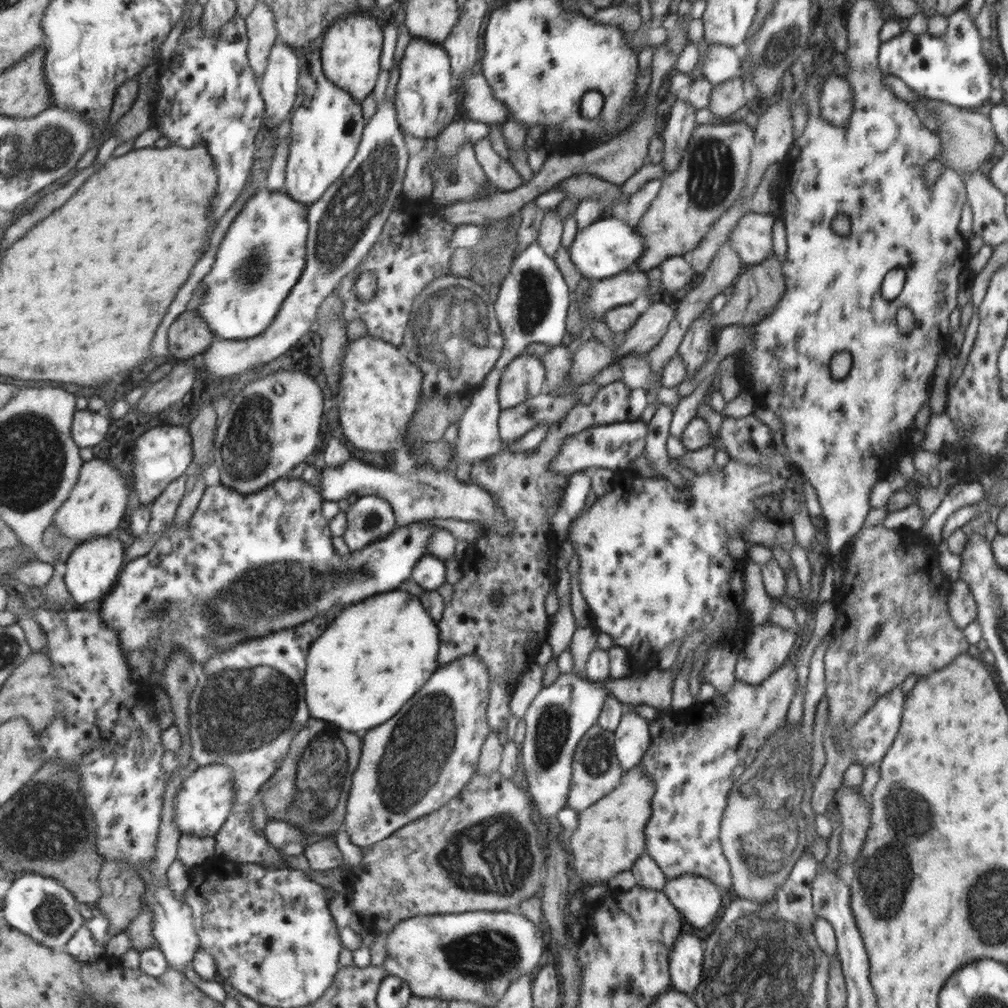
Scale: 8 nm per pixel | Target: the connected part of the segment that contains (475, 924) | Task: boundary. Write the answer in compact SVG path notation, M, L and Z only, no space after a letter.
M467 911L467 914L436 914L414 916L398 922L385 935L385 960L382 966L389 975L400 978L413 996L419 998L441 998L441 1000L463 1000L475 1002L477 1006L494 1007L505 994L511 982L519 976L529 974L541 954L543 940L541 932L520 912Z

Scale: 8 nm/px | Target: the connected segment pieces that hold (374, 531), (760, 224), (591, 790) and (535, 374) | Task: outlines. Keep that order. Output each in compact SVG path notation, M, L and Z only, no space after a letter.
M375 495L358 496L348 507L347 530L343 536L346 546L351 550L361 550L371 542L387 536L395 526L391 505Z
M749 212L729 231L728 242L741 264L757 264L772 254L771 215Z
M597 724L592 729L587 729L573 751L571 761L571 779L569 779L569 791L567 791L566 808L577 813L589 808L595 802L611 792L621 776L623 776L622 763L615 754L615 730L603 730Z
M527 353L515 357L501 371L497 384L497 402L500 410L513 408L531 396L537 396L543 386L543 362Z

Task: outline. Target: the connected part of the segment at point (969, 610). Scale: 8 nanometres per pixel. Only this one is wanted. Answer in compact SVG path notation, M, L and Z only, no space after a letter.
M958 580L951 583L949 595L950 616L955 626L967 627L977 618L977 603L967 583Z

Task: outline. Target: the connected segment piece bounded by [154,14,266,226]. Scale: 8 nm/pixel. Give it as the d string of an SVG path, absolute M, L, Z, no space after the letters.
M235 14L219 36L209 38L203 30L203 20L184 30L177 38L175 53L169 60L159 62L159 100L155 103L157 125L175 146L195 148L204 146L217 166L218 196L211 218L217 222L228 213L248 184L256 164L257 134L264 126L266 103L262 98L260 79L250 64L248 49L250 34L246 19Z

